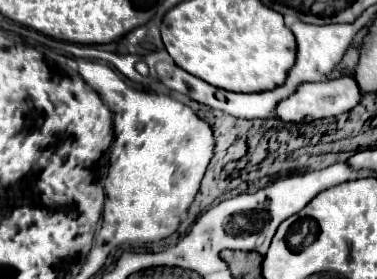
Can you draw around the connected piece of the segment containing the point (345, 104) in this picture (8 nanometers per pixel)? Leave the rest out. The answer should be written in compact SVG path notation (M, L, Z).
M349 76L325 82L305 82L289 98L281 100L275 106L275 116L283 122L311 122L317 118L339 116L343 112L349 112L353 106L357 106L357 100L361 100L361 90L357 90L357 84Z

